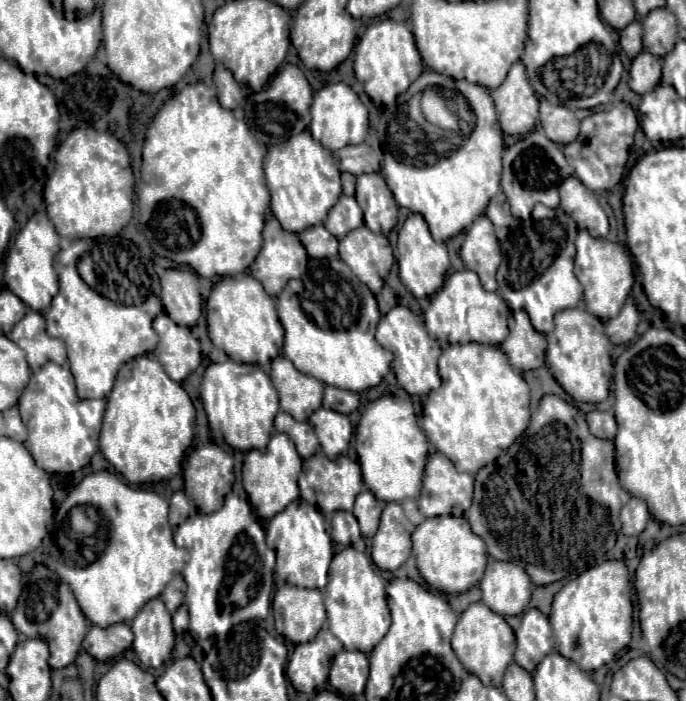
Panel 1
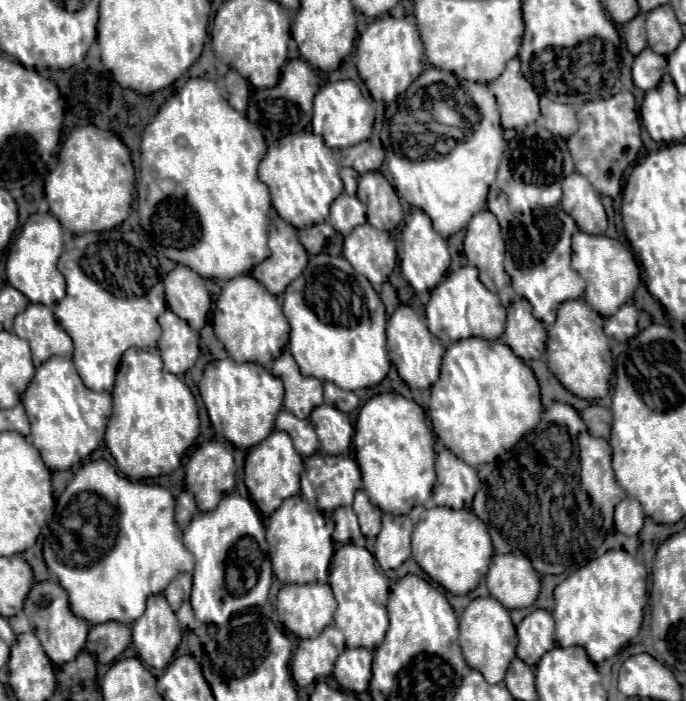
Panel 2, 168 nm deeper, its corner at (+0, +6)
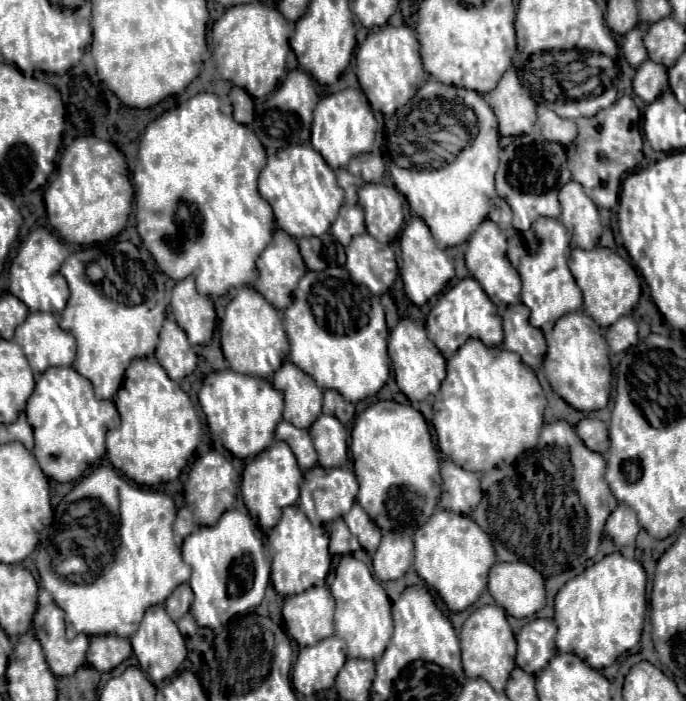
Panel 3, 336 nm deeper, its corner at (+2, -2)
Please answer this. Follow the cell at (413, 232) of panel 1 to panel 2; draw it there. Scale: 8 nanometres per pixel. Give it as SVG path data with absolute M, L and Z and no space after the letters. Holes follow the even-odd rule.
M412 210L408 222L402 230L402 260L400 260L402 276L414 288L416 294L422 294L422 292L438 286L438 282L444 278L448 266L450 266L448 242L432 228L428 214L424 214L422 210Z

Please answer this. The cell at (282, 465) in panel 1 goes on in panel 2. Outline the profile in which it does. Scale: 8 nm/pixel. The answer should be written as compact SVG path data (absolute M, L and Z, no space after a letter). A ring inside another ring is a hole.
M274 430L264 442L250 448L250 452L246 456L246 464L244 464L244 482L250 492L252 502L264 516L270 516L284 498L296 496L300 492L302 468L304 468L302 456L292 446L292 438L288 438L288 434L284 434L280 430Z

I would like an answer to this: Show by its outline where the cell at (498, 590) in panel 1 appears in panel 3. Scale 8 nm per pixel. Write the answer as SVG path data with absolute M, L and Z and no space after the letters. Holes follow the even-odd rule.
M498 562L488 574L488 592L514 618L534 616L546 604L544 578L524 562Z

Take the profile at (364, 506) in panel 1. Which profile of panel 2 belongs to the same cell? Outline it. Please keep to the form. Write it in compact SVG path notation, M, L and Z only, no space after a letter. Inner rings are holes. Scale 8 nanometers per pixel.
M358 490L356 498L354 498L354 512L358 516L362 534L366 538L374 538L380 532L380 518L382 518L382 510L376 510L376 506L372 506L368 502L368 496Z

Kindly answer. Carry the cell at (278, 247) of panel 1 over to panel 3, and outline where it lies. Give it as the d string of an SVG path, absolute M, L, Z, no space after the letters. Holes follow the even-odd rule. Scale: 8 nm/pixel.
M276 228L272 244L258 258L258 272L260 276L254 282L254 288L276 310L284 310L292 302L290 296L298 280L306 274L296 238L290 238L290 234Z

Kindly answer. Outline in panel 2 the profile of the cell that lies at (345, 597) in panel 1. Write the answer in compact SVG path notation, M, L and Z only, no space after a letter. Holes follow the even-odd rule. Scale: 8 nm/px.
M354 544L340 546L332 558L330 586L338 600L334 626L342 630L344 650L358 647L374 650L376 646L380 646L388 630L386 600L388 600L390 588L388 588L388 580L376 570L374 556L366 548L358 548Z

